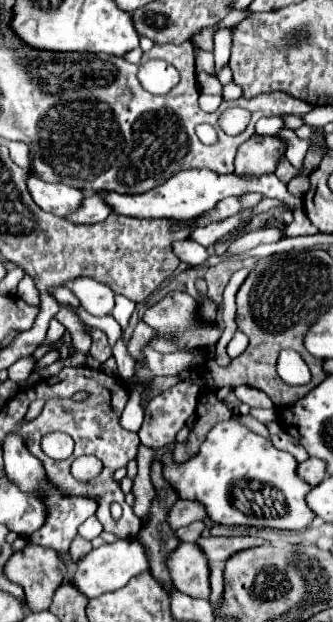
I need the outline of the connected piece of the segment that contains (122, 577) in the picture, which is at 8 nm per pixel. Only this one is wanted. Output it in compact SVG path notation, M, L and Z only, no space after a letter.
M120 539L116 543L92 549L86 557L76 561L76 569L66 577L66 581L70 581L84 597L94 599L98 595L124 587L132 577L136 577L146 569L148 569L148 559L142 545L136 539Z

